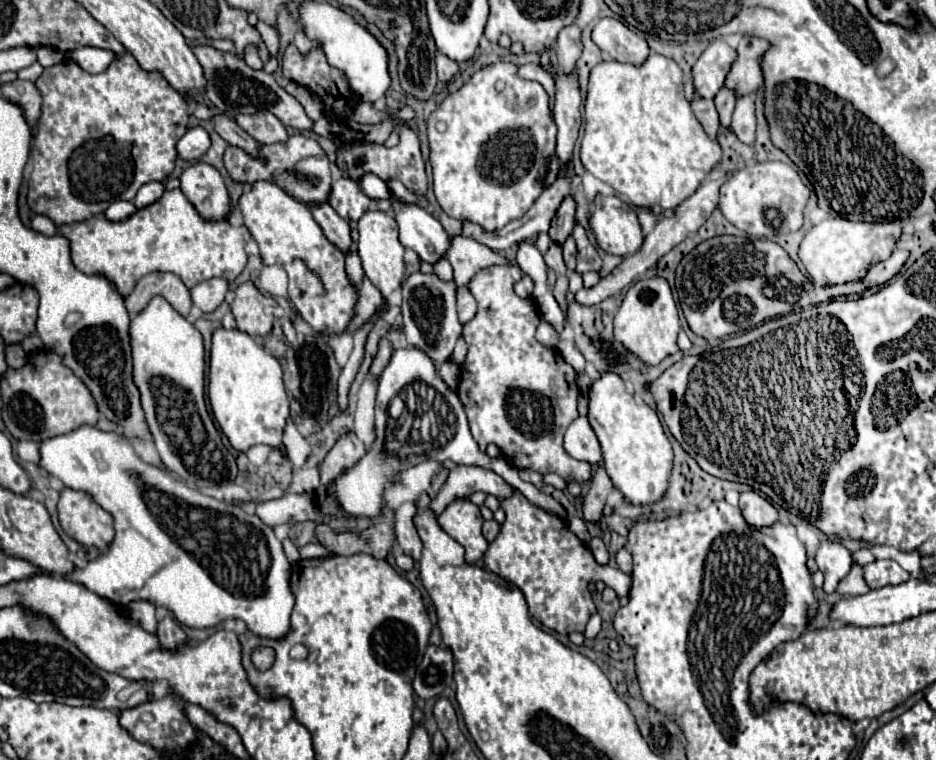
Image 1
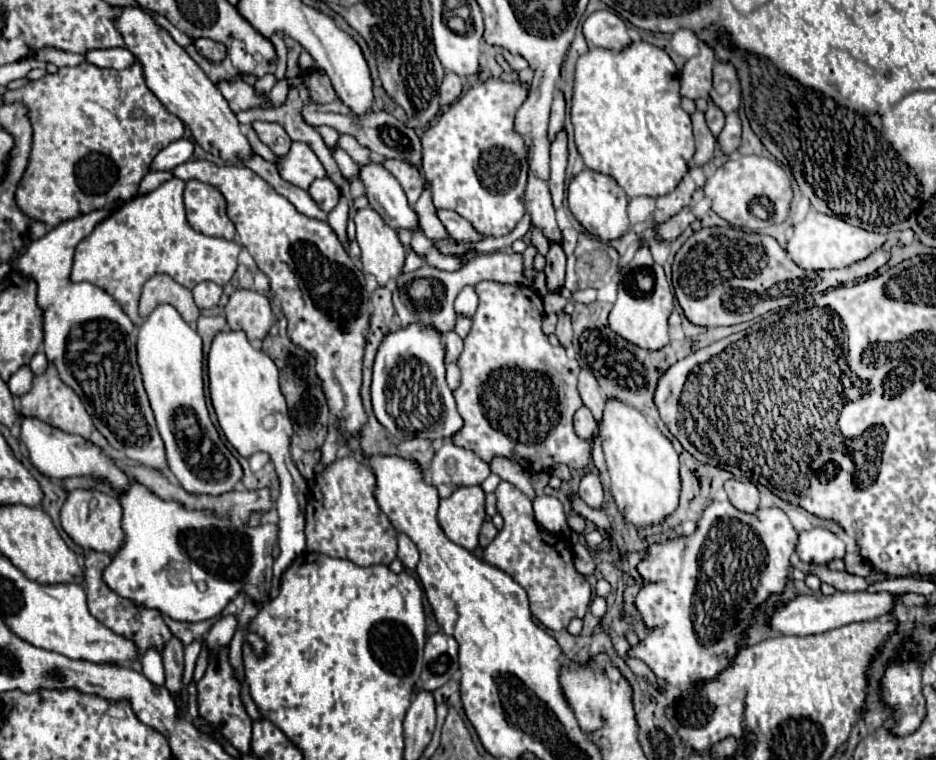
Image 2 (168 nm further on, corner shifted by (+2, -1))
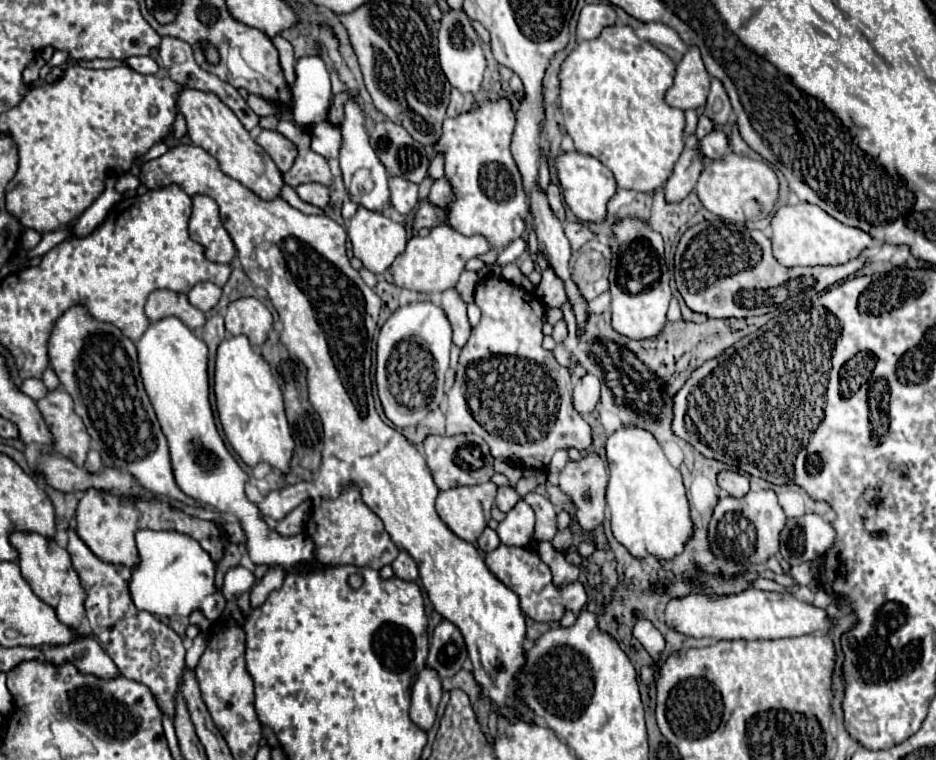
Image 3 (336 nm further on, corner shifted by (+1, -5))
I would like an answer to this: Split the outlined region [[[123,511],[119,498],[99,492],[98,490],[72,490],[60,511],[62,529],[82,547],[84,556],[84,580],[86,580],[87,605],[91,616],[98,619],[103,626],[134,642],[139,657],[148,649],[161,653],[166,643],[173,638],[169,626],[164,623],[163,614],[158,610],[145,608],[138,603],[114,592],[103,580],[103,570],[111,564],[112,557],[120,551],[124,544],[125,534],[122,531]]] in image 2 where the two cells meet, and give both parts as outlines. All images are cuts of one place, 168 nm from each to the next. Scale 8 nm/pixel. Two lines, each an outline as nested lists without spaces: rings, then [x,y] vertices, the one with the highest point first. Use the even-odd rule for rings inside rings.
[[[72,490],[60,511],[62,529],[82,547],[84,551],[105,552],[114,557],[124,544],[122,531],[123,511],[119,498],[99,492],[98,490]]]
[[[93,550],[85,551],[84,556],[84,580],[86,580],[86,597],[87,605],[91,616],[98,619],[103,626],[134,642],[135,650],[138,650],[139,657],[144,655],[148,649],[154,649],[155,652],[161,653],[166,647],[166,643],[173,638],[169,626],[164,623],[163,614],[158,610],[145,608],[138,603],[132,602],[128,598],[114,592],[108,587],[103,580],[103,570],[111,564],[112,557],[105,552],[94,552]]]

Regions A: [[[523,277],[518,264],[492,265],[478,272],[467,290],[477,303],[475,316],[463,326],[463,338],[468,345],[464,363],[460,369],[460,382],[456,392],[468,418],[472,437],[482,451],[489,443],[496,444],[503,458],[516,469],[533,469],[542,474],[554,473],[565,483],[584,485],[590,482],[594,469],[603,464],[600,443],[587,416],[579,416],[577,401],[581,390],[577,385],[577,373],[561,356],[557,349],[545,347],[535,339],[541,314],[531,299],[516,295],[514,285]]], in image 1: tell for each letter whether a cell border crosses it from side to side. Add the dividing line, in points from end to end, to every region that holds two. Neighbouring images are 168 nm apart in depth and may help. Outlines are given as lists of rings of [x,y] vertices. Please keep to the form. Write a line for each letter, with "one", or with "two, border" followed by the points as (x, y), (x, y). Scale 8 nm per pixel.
A: two, border (579, 416), (565, 430), (562, 438), (563, 449), (569, 456), (585, 461), (594, 468)

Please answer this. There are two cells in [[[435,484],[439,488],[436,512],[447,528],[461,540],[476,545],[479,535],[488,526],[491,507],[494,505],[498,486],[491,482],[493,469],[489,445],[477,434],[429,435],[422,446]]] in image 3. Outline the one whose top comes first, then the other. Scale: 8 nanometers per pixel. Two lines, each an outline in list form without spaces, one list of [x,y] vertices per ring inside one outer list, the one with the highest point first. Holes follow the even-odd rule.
[[[477,434],[429,435],[422,446],[423,455],[427,461],[439,491],[450,490],[458,486],[471,486],[490,482],[496,473],[493,469],[494,459],[491,457],[489,445]]]
[[[493,482],[458,486],[450,490],[440,491],[436,501],[436,512],[447,528],[461,540],[476,545],[479,535],[488,526],[491,516],[491,507],[494,505],[498,486]]]

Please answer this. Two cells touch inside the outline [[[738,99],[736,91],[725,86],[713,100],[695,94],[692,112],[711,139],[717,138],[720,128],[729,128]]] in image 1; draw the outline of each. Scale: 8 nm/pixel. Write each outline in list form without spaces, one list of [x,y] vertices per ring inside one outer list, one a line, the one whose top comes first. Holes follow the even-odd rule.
[[[725,86],[714,97],[713,100],[716,104],[716,110],[718,110],[721,128],[729,128],[738,99],[736,91]]]
[[[695,94],[695,97],[691,101],[691,109],[694,116],[700,121],[707,135],[711,139],[717,138],[717,134],[720,132],[721,123],[714,100],[705,99]]]

